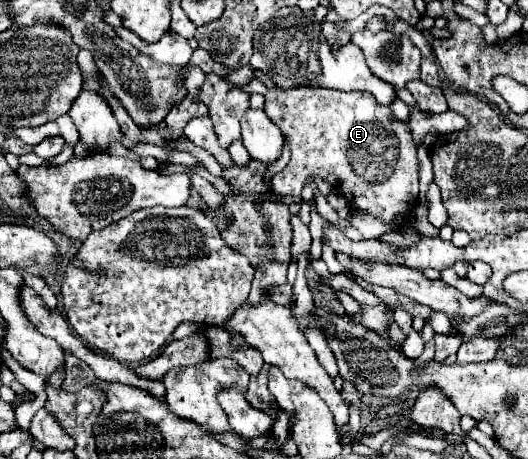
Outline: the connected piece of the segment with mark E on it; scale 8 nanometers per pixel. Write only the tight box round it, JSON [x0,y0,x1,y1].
[263,86,419,224]

